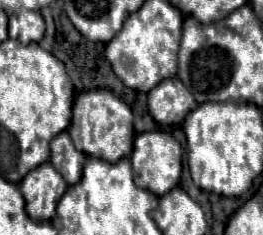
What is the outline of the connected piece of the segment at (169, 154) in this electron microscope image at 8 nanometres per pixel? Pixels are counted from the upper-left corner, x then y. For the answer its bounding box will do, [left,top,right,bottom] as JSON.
[131,131,183,197]

